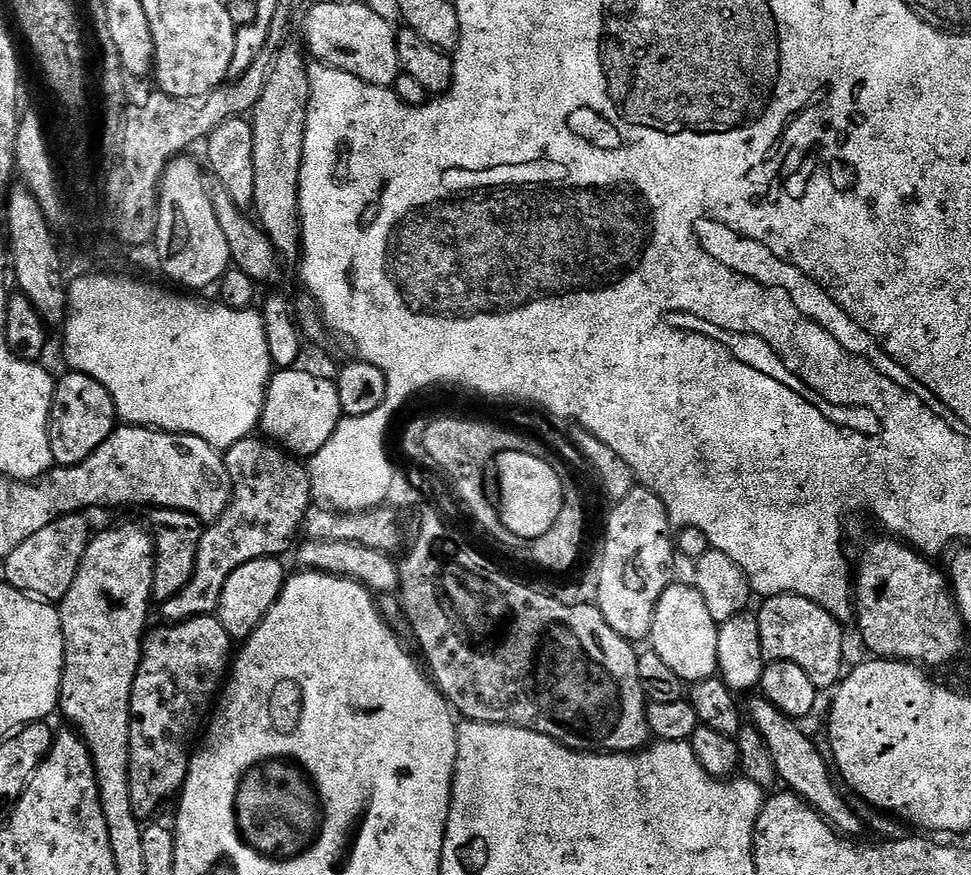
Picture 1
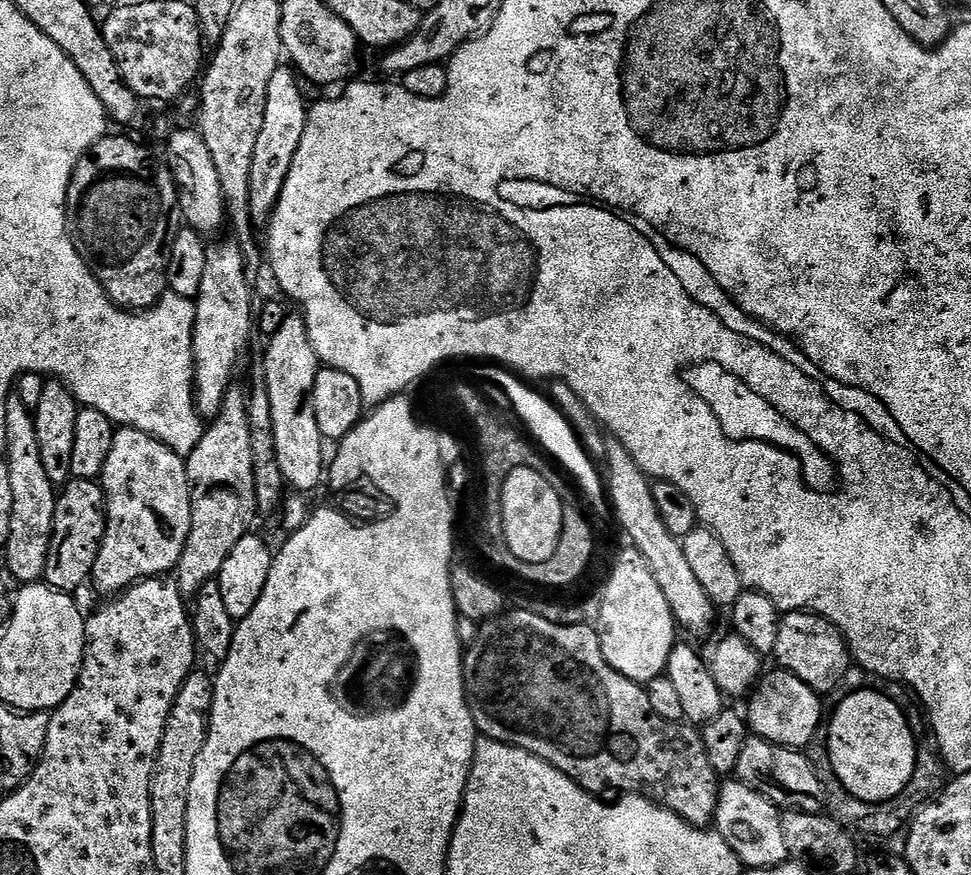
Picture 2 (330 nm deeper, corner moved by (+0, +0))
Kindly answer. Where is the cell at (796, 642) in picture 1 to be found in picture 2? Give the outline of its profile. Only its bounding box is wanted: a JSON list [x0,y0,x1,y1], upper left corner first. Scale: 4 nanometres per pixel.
[774,612,850,694]

